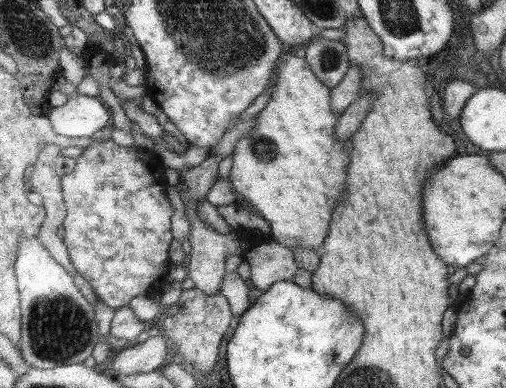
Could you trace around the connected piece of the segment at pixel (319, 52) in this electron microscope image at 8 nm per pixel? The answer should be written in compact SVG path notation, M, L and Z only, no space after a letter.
M318 36L311 42L305 45L306 63L325 87L337 86L350 69L346 48L340 40L328 40Z

